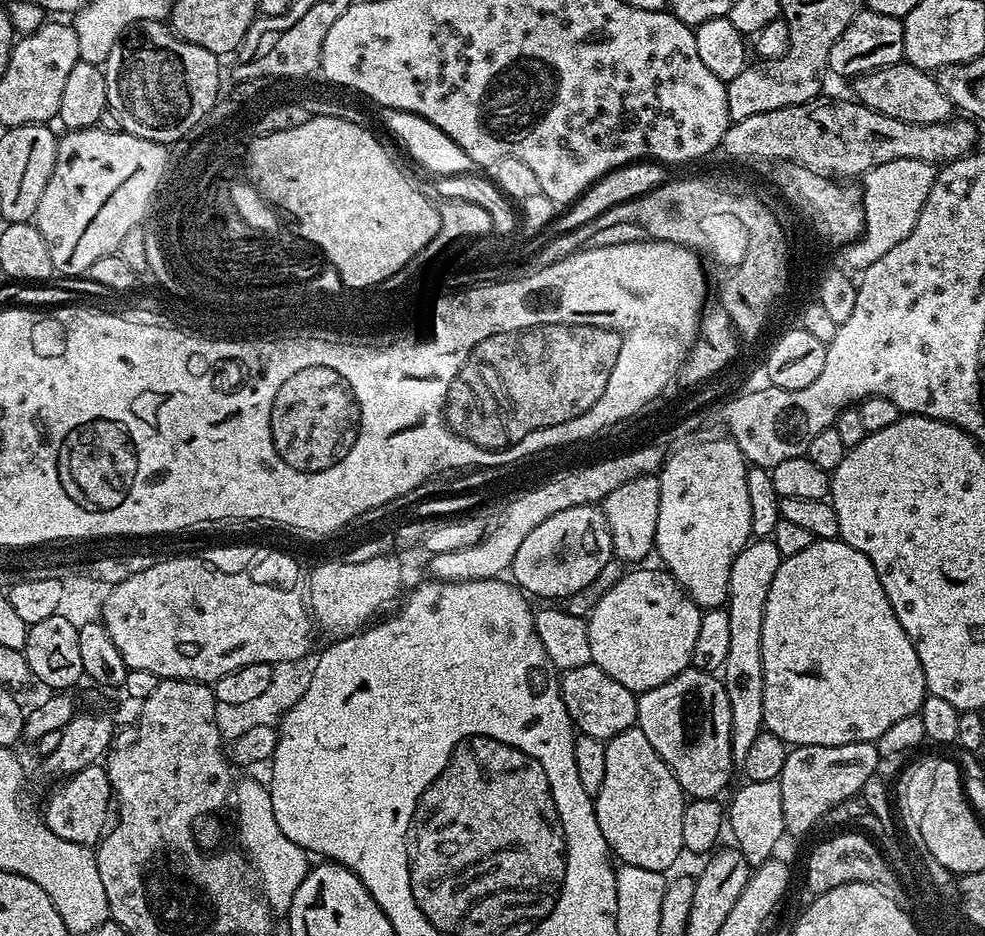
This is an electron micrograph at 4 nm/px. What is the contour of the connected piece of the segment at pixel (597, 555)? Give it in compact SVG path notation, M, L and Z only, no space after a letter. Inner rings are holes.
M594 504L570 506L570 510L546 518L546 522L534 526L534 530L526 534L522 546L518 546L518 554L514 554L510 576L516 587L529 597L541 596L548 600L544 602L560 602L576 592L591 589L602 566L613 558L612 535L603 507Z

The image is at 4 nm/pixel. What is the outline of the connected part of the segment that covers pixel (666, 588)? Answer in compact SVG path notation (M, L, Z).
M644 567L625 571L620 581L599 593L586 620L591 663L637 694L670 682L690 667L702 611L667 570Z

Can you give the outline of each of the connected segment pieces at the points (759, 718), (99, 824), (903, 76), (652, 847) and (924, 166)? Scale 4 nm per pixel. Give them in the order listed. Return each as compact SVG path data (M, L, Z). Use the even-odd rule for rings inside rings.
M753 538L734 558L728 583L728 617L730 618L730 651L722 669L726 698L730 698L730 722L732 723L732 758L742 762L746 758L754 738L764 728L762 694L764 671L762 670L762 618L766 614L766 594L770 594L770 582L778 574L782 557L778 546L770 538Z
M99 763L86 766L78 770L72 776L65 776L59 781L60 784L48 796L44 804L42 819L58 838L66 838L66 842L78 842L95 846L100 843L110 824L110 809L114 804L110 778L107 767Z
M907 62L891 64L889 68L876 68L866 72L863 76L855 77L851 81L851 95L859 103L865 104L870 110L878 114L886 114L886 118L898 118L898 122L926 126L927 124L941 124L944 120L951 120L954 109L950 98L942 94L942 86L938 86L935 75L923 72Z
M639 726L622 730L614 739L604 745L606 750L606 774L602 777L602 786L594 798L596 821L602 830L602 838L606 838L611 855L617 861L630 866L642 866L642 870L654 870L667 873L668 867L684 852L682 842L682 814L686 803L686 794L674 774L662 762L662 758L650 746L646 734L642 734Z
M894 159L864 174L861 187L865 210L864 231L843 251L849 269L864 271L909 236L936 181L937 171L935 165L922 159Z

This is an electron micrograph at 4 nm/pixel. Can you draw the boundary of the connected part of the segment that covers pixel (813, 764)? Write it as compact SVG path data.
M850 742L842 746L795 745L782 766L778 781L782 790L784 830L789 837L809 835L815 824L838 802L859 797L862 786L876 775L880 752L872 742Z

